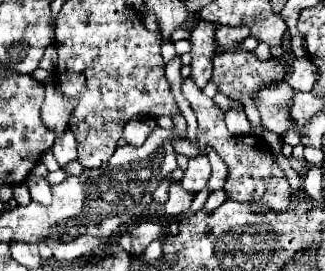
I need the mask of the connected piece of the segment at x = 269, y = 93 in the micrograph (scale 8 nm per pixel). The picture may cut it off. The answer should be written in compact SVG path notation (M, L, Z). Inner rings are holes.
M287 81L271 83L267 87L261 87L255 97L255 107L259 109L261 123L267 131L275 131L277 135L287 133L287 115L289 115L289 101L291 101L293 89Z

